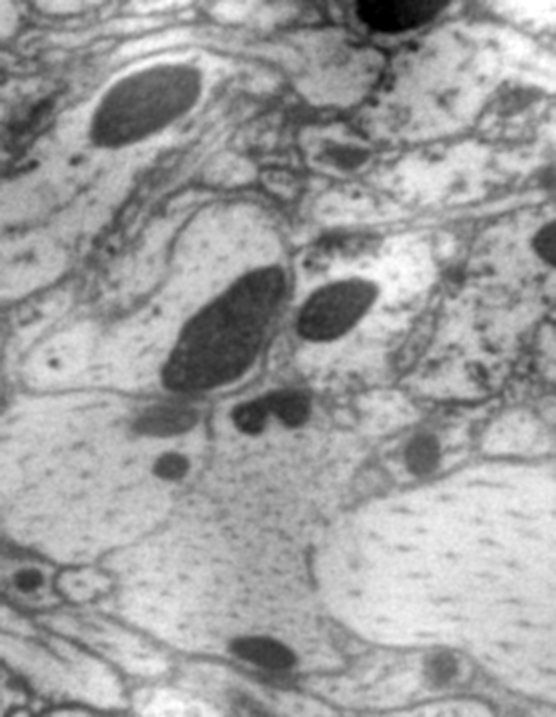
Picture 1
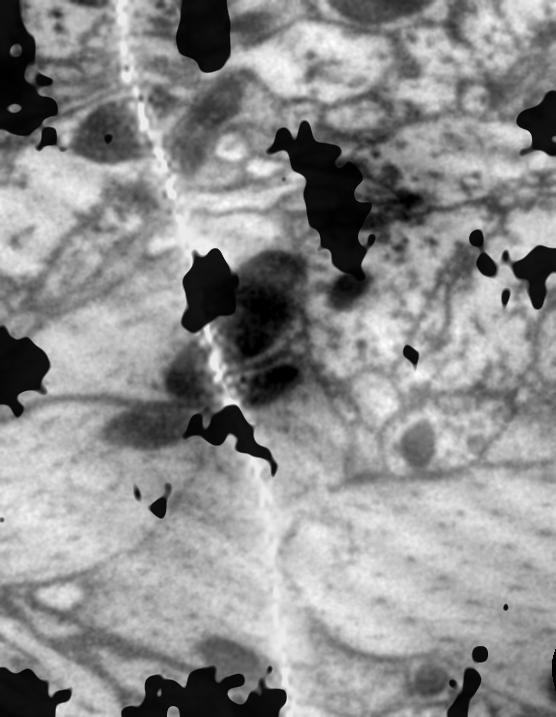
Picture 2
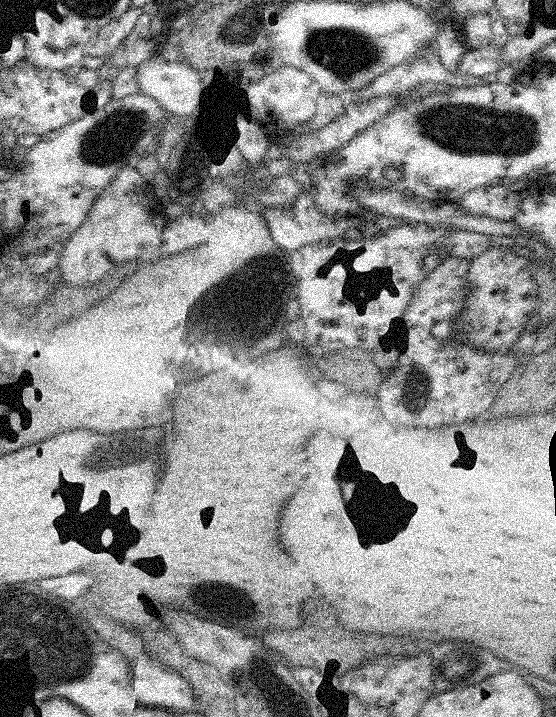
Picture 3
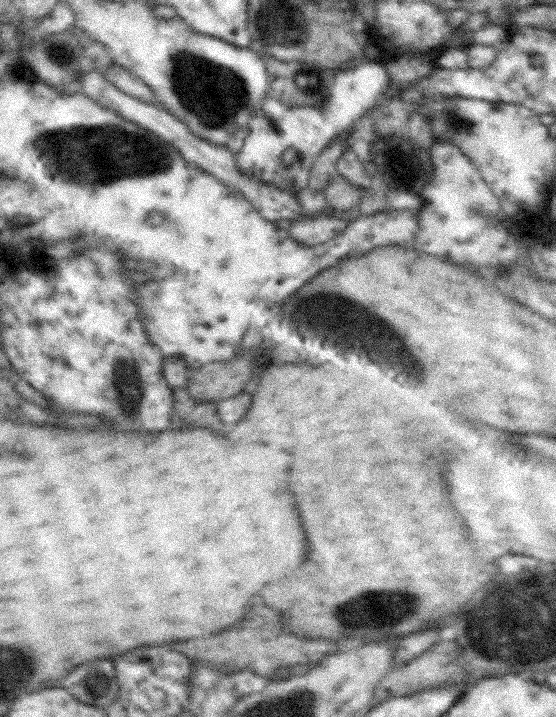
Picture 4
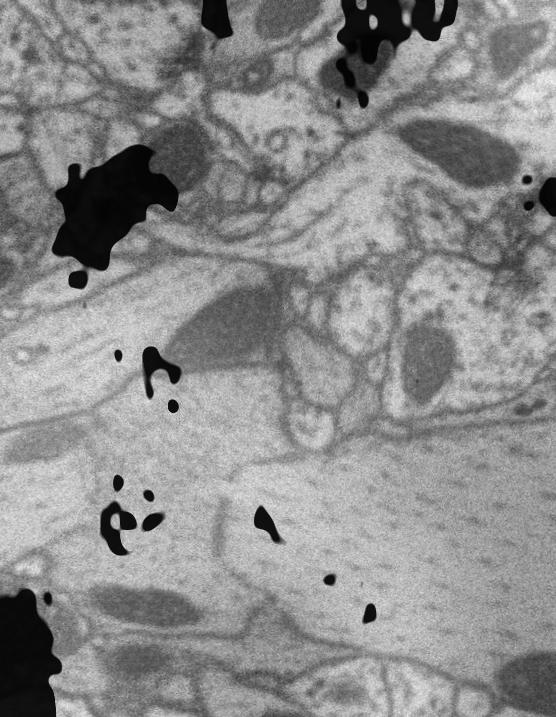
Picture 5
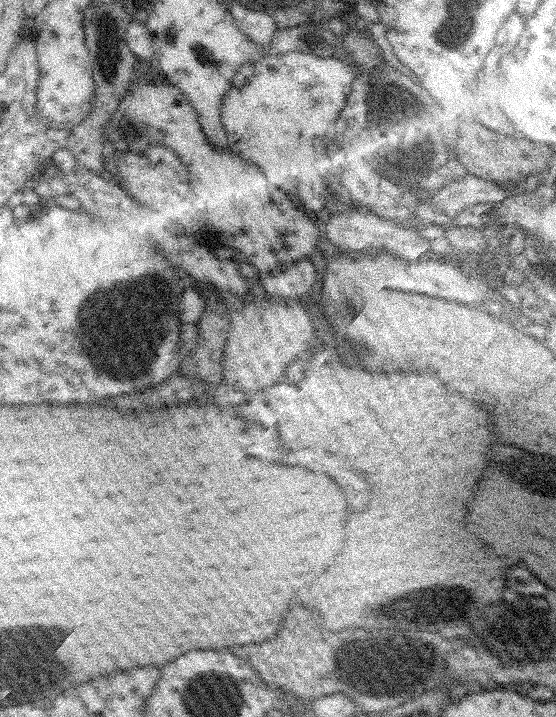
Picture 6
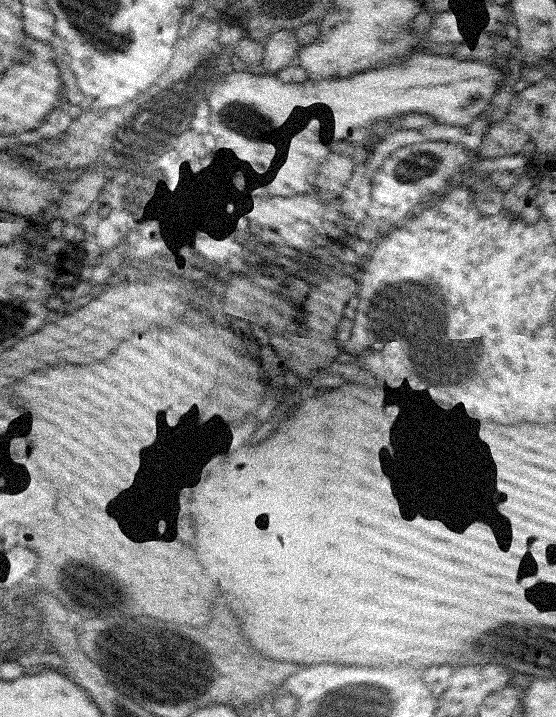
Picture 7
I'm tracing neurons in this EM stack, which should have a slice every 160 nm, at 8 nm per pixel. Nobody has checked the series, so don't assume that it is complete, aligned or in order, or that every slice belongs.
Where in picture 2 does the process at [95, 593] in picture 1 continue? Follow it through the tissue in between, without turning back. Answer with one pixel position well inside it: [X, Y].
[62, 596]

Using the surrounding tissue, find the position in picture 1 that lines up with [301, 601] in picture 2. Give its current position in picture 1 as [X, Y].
[306, 600]

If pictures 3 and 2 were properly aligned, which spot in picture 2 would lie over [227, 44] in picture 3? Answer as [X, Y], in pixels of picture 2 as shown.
[239, 35]

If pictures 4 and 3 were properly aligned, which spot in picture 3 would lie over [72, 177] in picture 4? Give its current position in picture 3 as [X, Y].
[478, 154]

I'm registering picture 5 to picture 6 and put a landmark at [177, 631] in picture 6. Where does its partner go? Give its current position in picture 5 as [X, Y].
[374, 627]

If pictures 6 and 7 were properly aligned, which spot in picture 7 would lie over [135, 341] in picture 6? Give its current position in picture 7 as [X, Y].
[427, 354]

